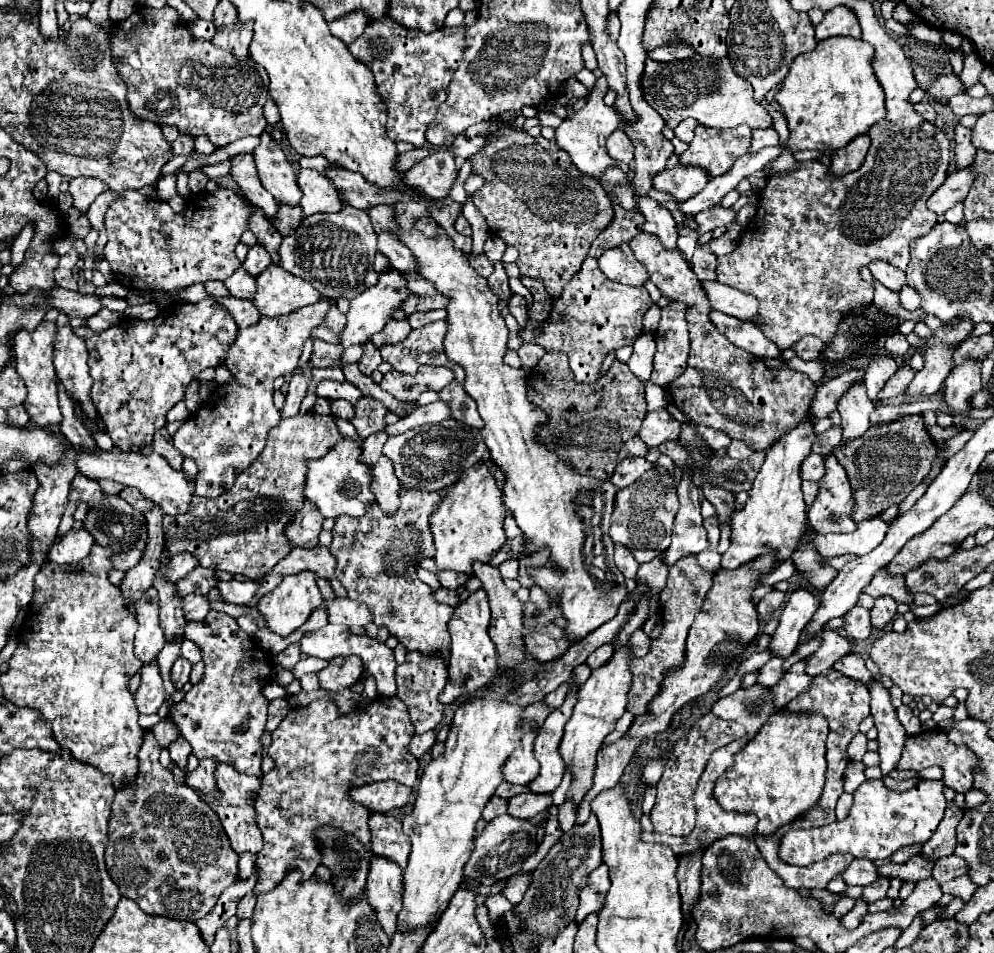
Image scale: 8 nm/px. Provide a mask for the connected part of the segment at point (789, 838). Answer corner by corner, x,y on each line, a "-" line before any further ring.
865,781
853,793
853,807
847,819
815,829
789,829
781,837
779,859
789,865
811,865
835,851
851,853
857,859
887,859
887,853
895,853
901,847
923,845
941,823
945,807
943,781
919,781
903,793
887,789
883,781

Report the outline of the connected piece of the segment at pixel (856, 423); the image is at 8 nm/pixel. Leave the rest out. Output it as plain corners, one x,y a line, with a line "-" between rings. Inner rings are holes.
855,383
855,387
847,389
847,395
839,399
837,411
841,413
843,441
857,439
869,429
869,415
875,409
875,403
867,397
863,383

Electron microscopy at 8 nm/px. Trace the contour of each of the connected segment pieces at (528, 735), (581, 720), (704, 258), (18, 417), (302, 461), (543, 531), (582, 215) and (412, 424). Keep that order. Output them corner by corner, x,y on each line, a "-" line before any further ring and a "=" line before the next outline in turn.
529,723
521,727
519,747
507,757
507,763
501,767
503,779
513,785
529,785
539,773
539,761
533,757
533,741
537,733
=
659,553
653,561
643,563
639,567
637,579
647,585
647,593
641,599
641,603
637,605
635,615
627,621
627,625
623,627
623,631
617,635
613,659
607,665
595,669
591,673
591,677
587,679
587,683
579,687
579,691
577,691
577,703
573,707
571,719
567,721
567,725
563,729
565,733
563,733
563,739
561,739
561,745
559,745
559,753
561,753
563,761
565,761
565,767
571,771
571,777
573,777
571,787
569,787
565,799
571,799
575,809
583,801
583,795
587,795
587,791
591,789
593,773
595,773
595,757
597,757
599,747
603,745
605,737
615,729
617,719
625,713
625,707
627,707
627,691
631,687
631,673
629,673
631,655
629,655
629,649
625,647
625,641
629,639
629,635
635,629
641,629
643,627
643,623
647,619
647,599
649,599
649,595
659,593
665,587
665,579
667,579
667,571
669,569
661,563
661,557
663,557
663,553
=
699,245
693,253
691,259
693,265
693,273
697,275
699,281
715,281
715,265
717,265
717,257
713,255
713,251
709,249
709,245
=
23,405
11,407
7,413
9,413
9,421
11,421
13,425
17,425
17,427
23,427
23,425
29,423
29,415
27,415
27,411
25,411
=
305,413
283,419
267,439
259,459
237,475
235,485
217,499
191,501
187,513
163,529
167,555
191,553
201,567
215,567
233,575
245,575
253,581
265,577
279,563
291,545
283,535
289,517
303,505
303,485
307,461
323,457
335,441
341,439
331,415
=
417,191
417,201
399,201
391,205
395,211
395,223
399,225
399,241
407,245
417,261
415,273
421,279
427,279
435,285
435,291
445,295
449,299
447,303
447,335
443,339
445,355
449,361
461,365
465,369
465,393
475,399
477,411
481,419
485,421
485,427
481,429
483,443
489,449
489,459
503,471
505,485
503,485
503,503
511,511
513,519
517,521
517,527
523,531
523,549
521,557
529,557
537,553
543,547
549,547
549,561
543,567
529,567
529,575
535,585
539,585
551,599
555,599
561,607
561,615
567,619
567,625
563,631
567,631
569,643
577,643
583,637
587,637
591,631
595,631
599,625
607,623
617,615
617,609
621,601
627,595
625,579
619,575
619,569
613,563
613,541
609,537
609,525
611,525
611,513
617,489
609,481
599,481
591,477
583,477
575,473
571,463
563,463
555,453
551,453
545,443
537,439
539,425
545,425
547,413
543,413
539,407
535,407
527,399
527,379
523,369
513,369
503,363
505,351
507,351
507,327
503,321
503,315
497,309
499,299
491,293
487,287
487,279
483,279
471,265
469,257
455,249
451,237
439,227
435,237
427,237
421,231
415,231
415,221
423,217
431,217
431,207
441,207
437,199
431,199
423,195
423,191
=
517,127
499,131
469,161
473,173
485,179
483,189
473,195
473,203
485,217
489,233
517,247
521,273
541,277
551,299
557,299
579,271
599,231
613,219
613,205
603,187
579,173
555,141
531,137
=
435,401
435,403
429,403
429,405
423,405
423,407
417,407
417,411
413,411
411,415
399,419
397,423
389,425
383,429
383,433
391,437
391,435
401,435
405,433
407,429
415,429
417,425
425,425
425,423
441,423
443,419
447,419
449,407
443,403
443,401

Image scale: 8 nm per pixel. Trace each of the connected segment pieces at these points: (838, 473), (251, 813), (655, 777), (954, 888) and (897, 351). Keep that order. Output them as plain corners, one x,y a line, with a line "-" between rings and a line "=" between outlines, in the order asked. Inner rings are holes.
835,455
825,457
825,475
819,479
819,493
809,507
807,515
817,533
851,533
857,523
849,517
853,507
851,485
845,469
839,465
-
835,517
831,523
829,519
=
219,763
217,769
215,769
215,777
217,777
217,785
219,785
219,791
221,791
221,797
219,799
211,799
207,795
199,795
205,803
209,803
213,807
213,811
219,815
221,819
221,825
233,845
233,849
237,851
237,855
249,851
249,853
259,853
259,849
263,847
263,839
259,835
259,827
255,823
255,807
251,805
249,801
249,795
251,793
257,793
261,789
261,781
253,775
243,775
243,773
237,773
231,765
223,765
=
655,759
655,761
649,761
643,769
643,775
641,775
641,781
645,785
657,785
657,781
661,779
661,773
663,773
663,761
661,759
=
961,875
961,877
951,879
949,883
945,883
941,889
943,889
943,893
955,895
955,897
963,899
963,903
967,903
973,897
973,893
977,891
977,885
971,885
969,883
969,877
967,875
=
889,335
885,339
885,349
893,355
905,355
905,353
909,353
911,345
907,343
907,339
903,335

